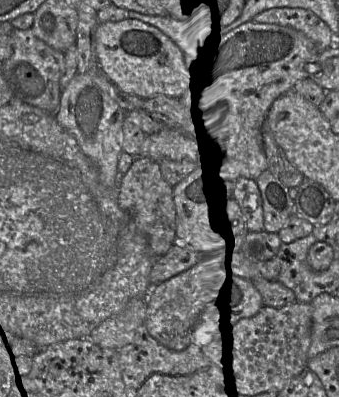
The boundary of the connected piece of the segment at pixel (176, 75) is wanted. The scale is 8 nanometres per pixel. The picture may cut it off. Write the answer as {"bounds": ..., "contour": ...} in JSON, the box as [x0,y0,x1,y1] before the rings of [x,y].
{"bounds":[93,18,192,99],"contour":[[[137,18],[99,22],[93,32],[94,51],[101,71],[121,90],[143,99],[155,95],[183,97],[192,75],[192,59],[168,35]]]}

